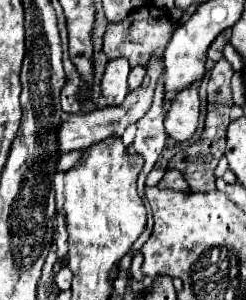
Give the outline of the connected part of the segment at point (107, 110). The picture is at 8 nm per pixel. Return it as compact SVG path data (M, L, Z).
M159 55L151 57L151 61L147 63L147 75L141 83L139 89L135 91L129 91L123 105L117 105L117 107L103 107L103 109L93 109L89 113L75 113L75 115L69 115L67 121L63 121L57 129L57 145L59 145L59 155L61 153L67 153L67 151L79 151L79 149L85 149L97 141L103 141L105 137L111 137L111 135L123 135L123 131L127 129L127 125L139 121L147 109L151 107L151 97L153 97L153 91L155 91L155 85L159 81L159 77L163 75L165 71L165 65L163 65L163 59Z

